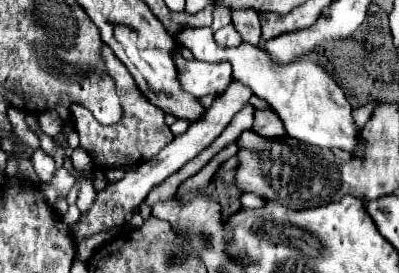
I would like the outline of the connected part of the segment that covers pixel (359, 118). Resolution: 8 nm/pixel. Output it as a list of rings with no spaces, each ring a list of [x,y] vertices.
[[[368,103],[366,107],[358,107],[358,109],[354,109],[352,111],[352,115],[354,115],[354,125],[360,129],[366,121],[368,121],[368,117],[370,117],[370,111],[376,107],[376,103]]]

